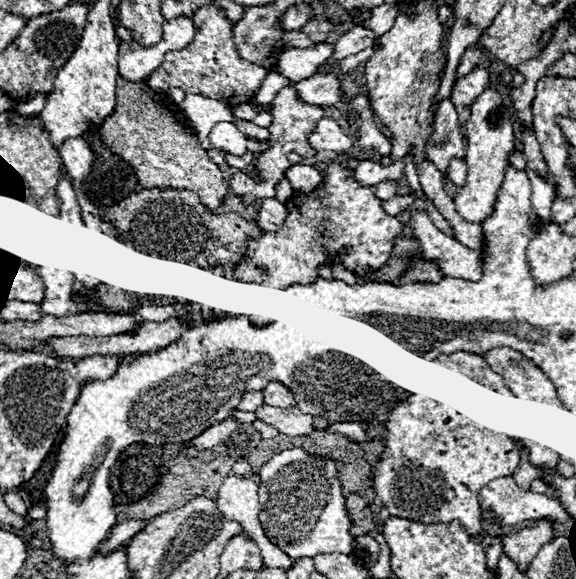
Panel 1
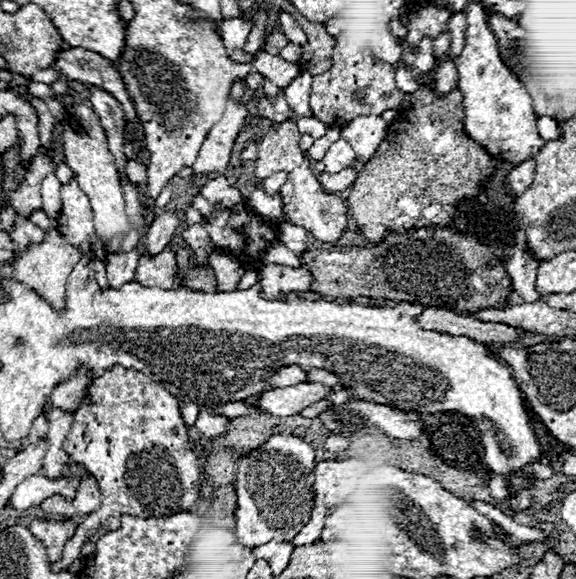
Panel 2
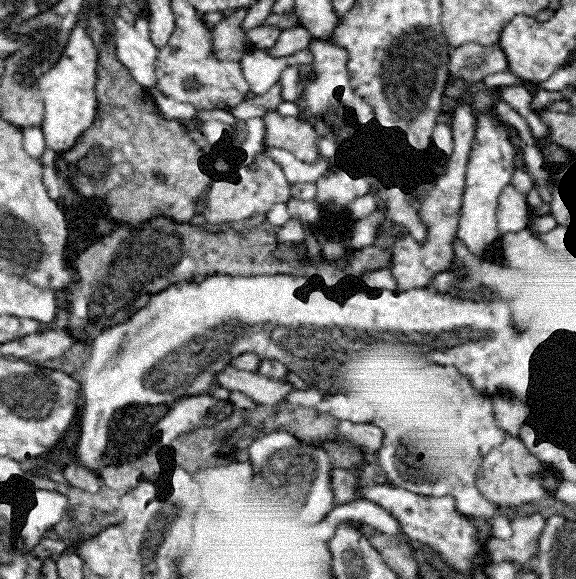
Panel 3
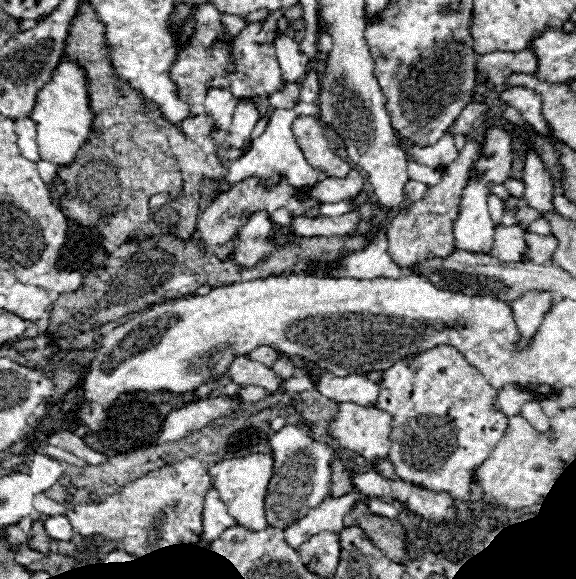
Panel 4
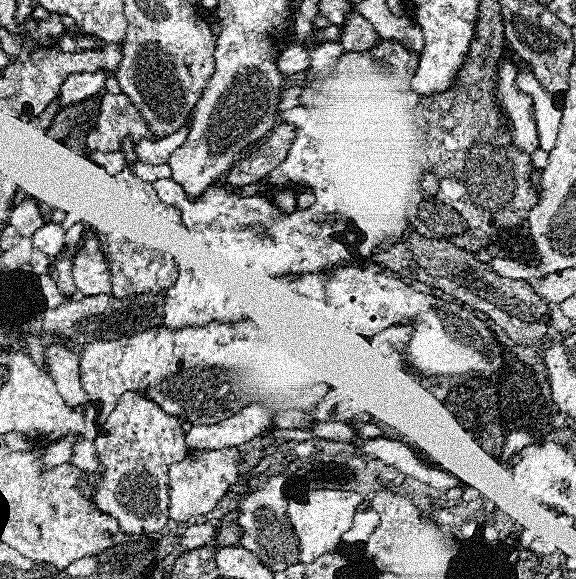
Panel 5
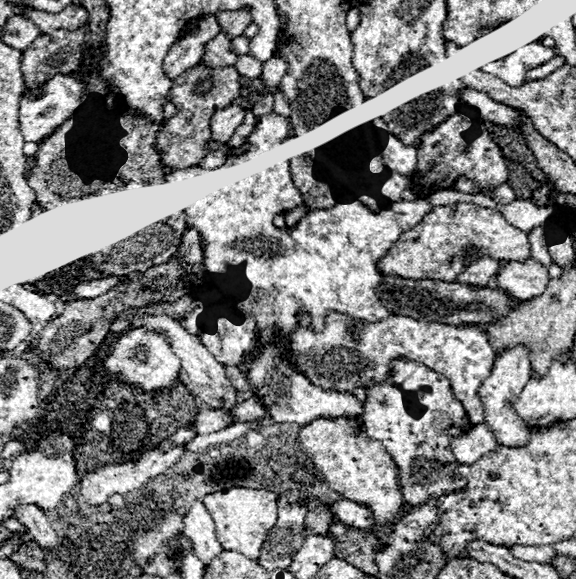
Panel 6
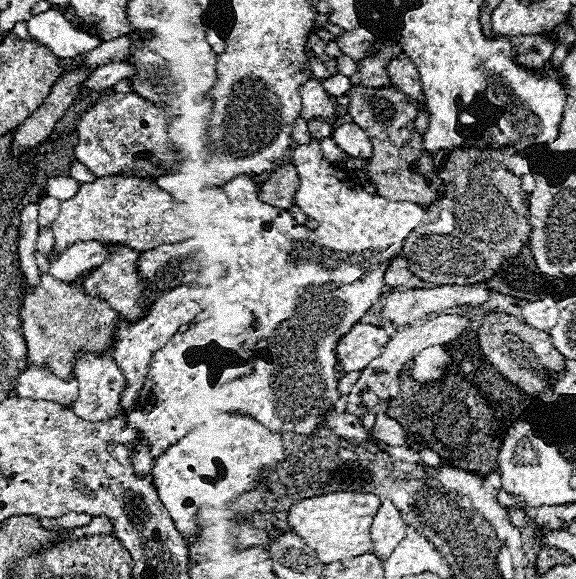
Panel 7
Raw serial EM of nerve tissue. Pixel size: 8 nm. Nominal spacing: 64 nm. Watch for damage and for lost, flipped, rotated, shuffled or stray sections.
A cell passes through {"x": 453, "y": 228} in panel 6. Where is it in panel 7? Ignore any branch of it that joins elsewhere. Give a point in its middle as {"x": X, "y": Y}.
{"x": 135, "y": 213}

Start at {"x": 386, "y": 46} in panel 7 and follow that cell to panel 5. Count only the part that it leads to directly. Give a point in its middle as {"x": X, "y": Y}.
{"x": 358, "y": 36}

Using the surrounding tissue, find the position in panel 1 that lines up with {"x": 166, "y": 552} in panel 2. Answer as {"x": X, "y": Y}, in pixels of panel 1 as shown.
{"x": 409, "y": 558}

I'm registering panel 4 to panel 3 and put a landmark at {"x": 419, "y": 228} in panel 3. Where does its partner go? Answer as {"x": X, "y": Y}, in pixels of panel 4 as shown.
{"x": 415, "y": 218}

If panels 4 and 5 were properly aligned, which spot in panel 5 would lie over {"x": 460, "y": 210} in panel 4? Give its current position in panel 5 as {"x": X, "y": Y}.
{"x": 103, "y": 245}

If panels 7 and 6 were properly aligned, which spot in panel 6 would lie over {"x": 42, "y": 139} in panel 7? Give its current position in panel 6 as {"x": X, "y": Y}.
{"x": 540, "y": 166}

